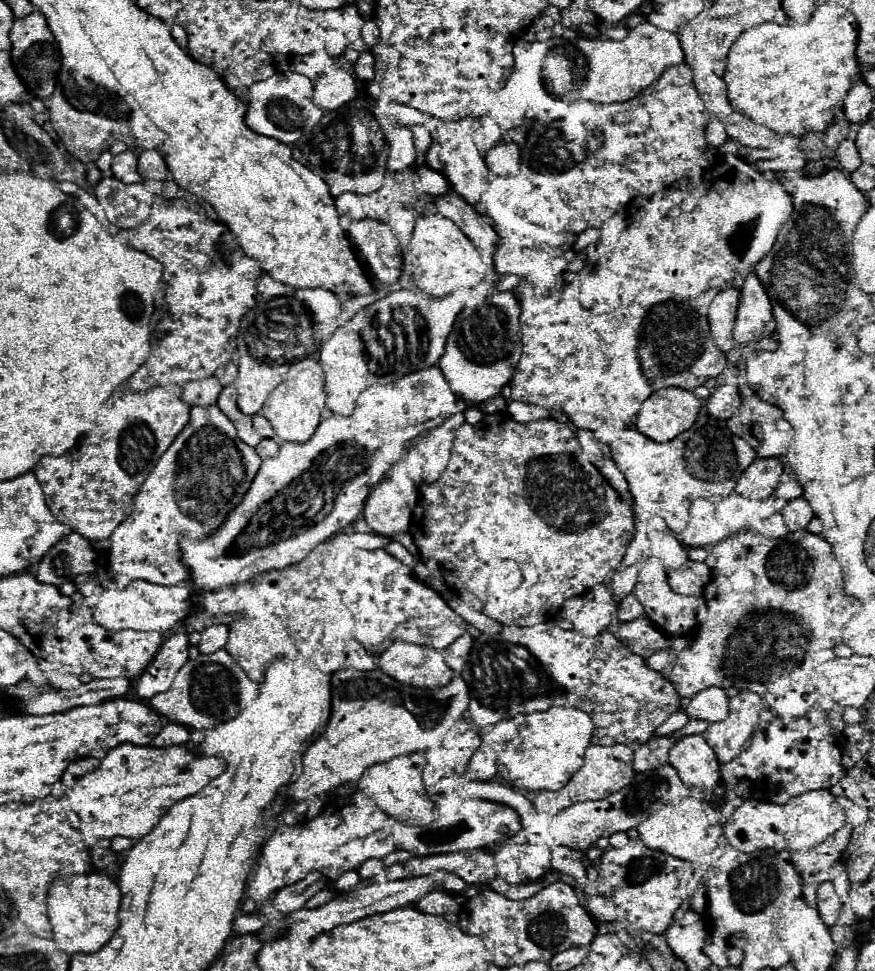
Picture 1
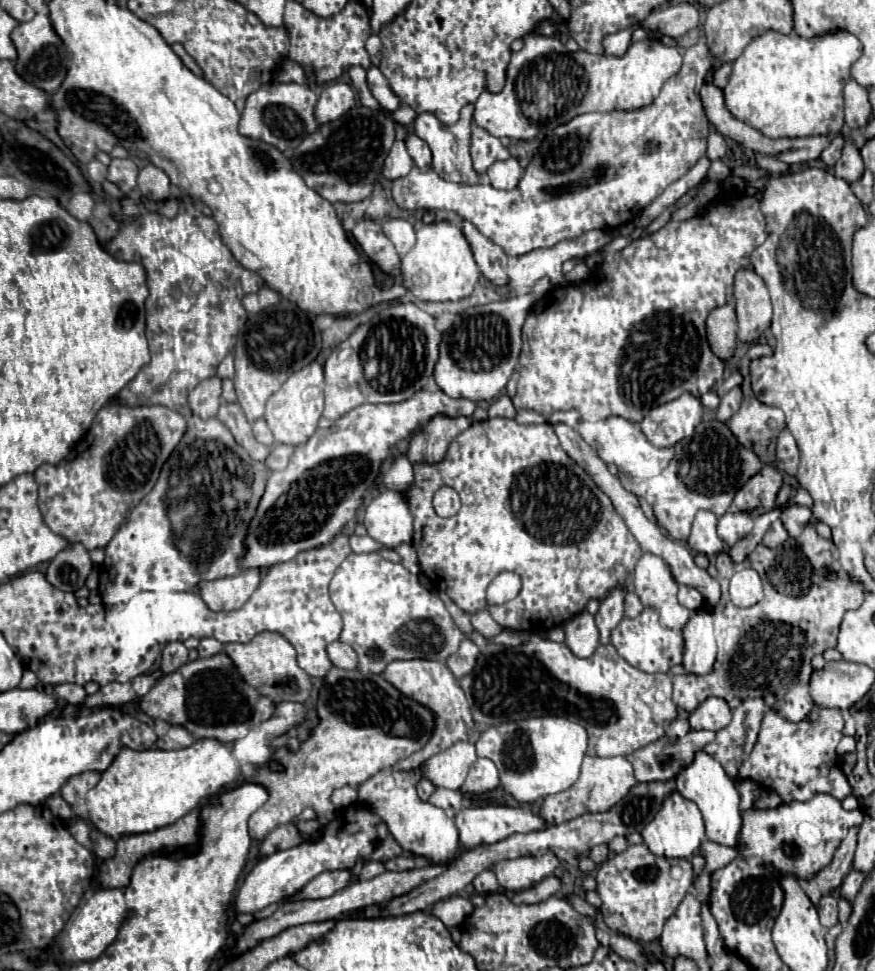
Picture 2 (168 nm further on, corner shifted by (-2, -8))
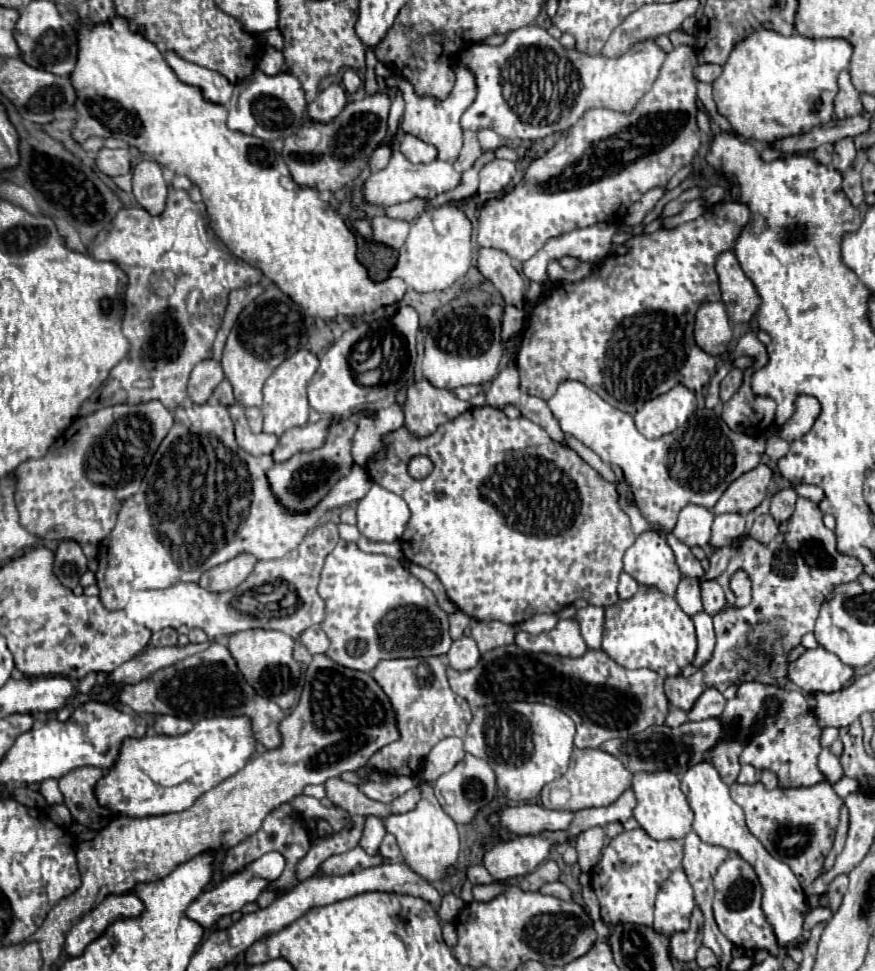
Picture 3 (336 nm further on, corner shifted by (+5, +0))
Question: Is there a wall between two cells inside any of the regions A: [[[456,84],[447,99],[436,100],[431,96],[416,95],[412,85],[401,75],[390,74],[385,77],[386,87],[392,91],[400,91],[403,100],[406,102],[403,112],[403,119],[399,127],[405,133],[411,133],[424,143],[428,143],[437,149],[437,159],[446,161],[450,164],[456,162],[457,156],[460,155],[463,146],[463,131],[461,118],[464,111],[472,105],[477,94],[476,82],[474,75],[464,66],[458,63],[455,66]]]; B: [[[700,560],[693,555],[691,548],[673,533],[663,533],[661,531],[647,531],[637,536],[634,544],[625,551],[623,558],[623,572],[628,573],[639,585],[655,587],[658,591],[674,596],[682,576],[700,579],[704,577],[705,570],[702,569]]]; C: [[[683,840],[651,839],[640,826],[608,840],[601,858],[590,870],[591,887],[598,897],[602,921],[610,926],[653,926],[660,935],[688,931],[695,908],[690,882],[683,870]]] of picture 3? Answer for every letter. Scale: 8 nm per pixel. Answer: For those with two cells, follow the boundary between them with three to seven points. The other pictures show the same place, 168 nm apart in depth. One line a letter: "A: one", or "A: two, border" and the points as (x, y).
A: one
B: two, border (661, 532), (673, 553), (677, 569), (682, 575)
C: two, border (682, 868), (678, 867), (674, 870), (659, 886), (654, 902), (653, 925)

